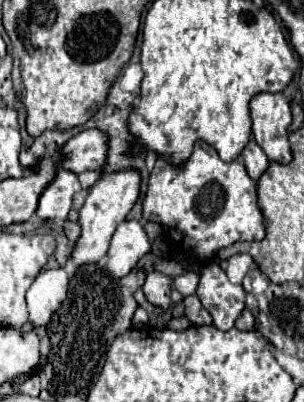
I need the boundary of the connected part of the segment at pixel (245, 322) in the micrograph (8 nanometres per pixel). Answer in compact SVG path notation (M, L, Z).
M245 307L243 309L243 313L237 317L237 321L235 321L235 327L237 329L253 329L253 325L255 325L255 317L251 315L251 311Z

